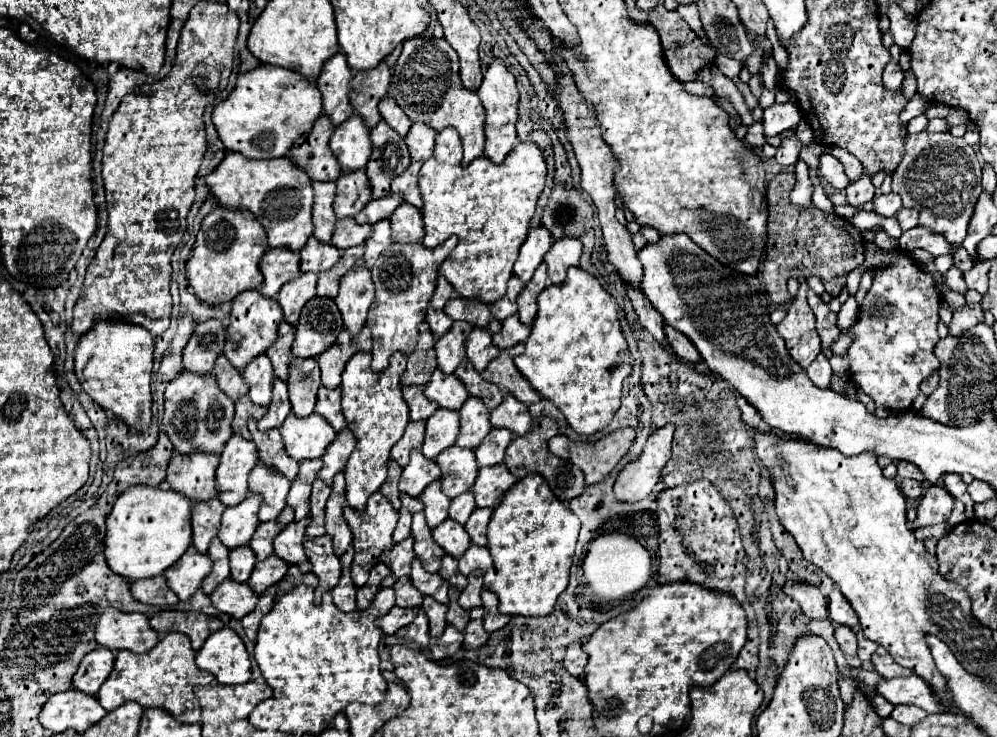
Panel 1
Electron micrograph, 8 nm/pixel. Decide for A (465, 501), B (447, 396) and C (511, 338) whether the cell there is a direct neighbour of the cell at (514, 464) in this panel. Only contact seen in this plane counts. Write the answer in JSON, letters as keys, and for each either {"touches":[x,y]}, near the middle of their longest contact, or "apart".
{"A":"apart","B":"apart","C":"apart"}

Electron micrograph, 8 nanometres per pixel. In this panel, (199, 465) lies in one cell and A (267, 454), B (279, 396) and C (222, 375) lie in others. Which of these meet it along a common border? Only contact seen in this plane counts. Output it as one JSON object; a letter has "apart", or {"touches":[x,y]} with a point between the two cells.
{"A":"apart","B":"apart","C":"apart"}

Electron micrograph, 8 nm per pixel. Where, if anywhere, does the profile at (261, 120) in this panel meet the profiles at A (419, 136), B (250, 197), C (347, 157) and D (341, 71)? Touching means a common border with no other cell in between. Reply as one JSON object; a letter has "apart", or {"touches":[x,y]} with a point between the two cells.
{"A":"apart","B":{"touches":[255,158]},"C":"apart","D":{"touches":[320,94]}}

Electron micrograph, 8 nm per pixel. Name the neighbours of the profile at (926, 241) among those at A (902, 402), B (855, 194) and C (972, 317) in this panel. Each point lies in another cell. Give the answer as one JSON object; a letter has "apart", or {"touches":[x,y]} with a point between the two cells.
{"A":{"touches":[904,250]},"B":"apart","C":"apart"}

